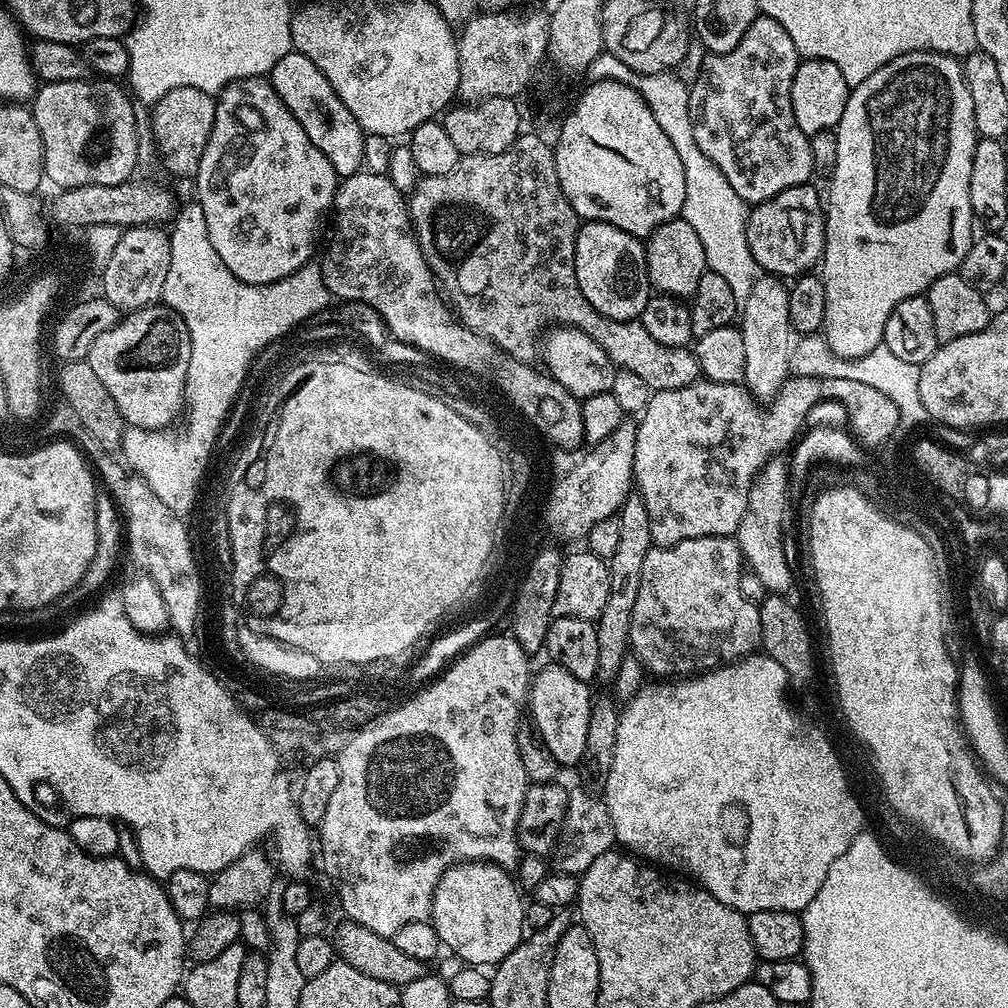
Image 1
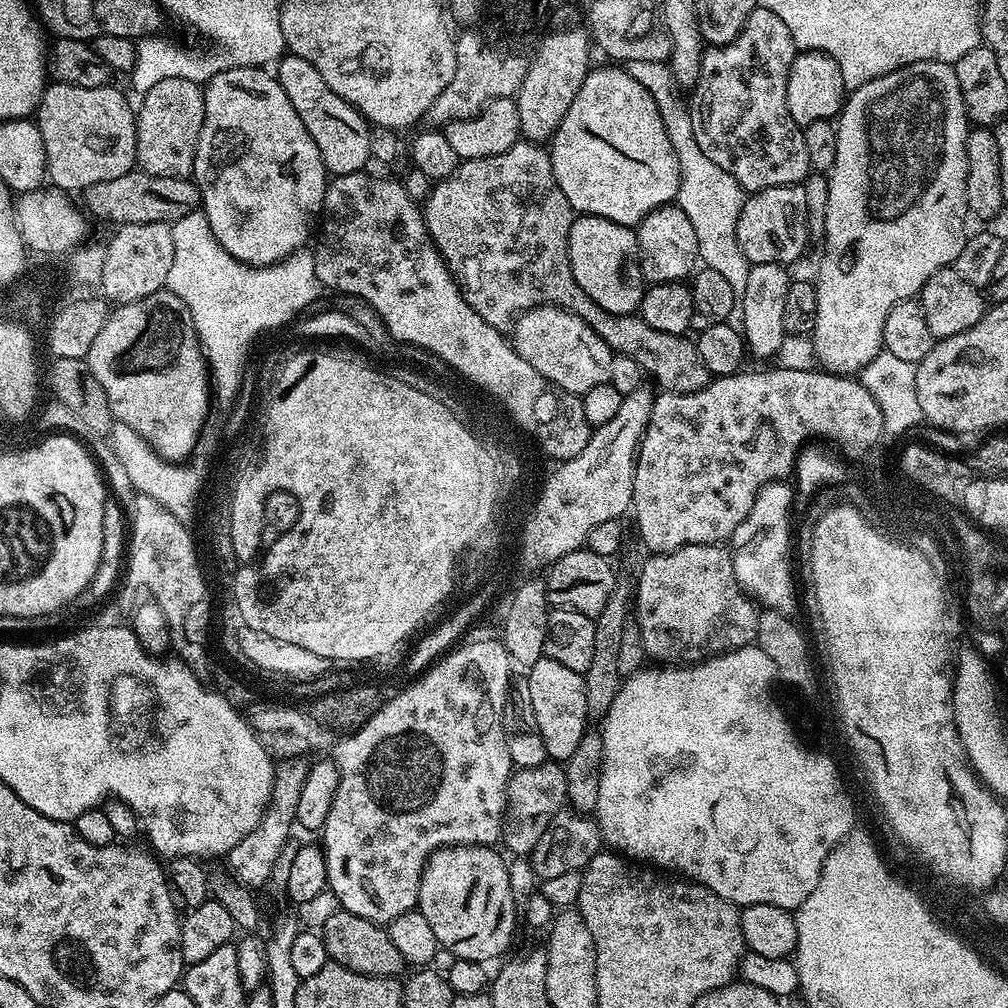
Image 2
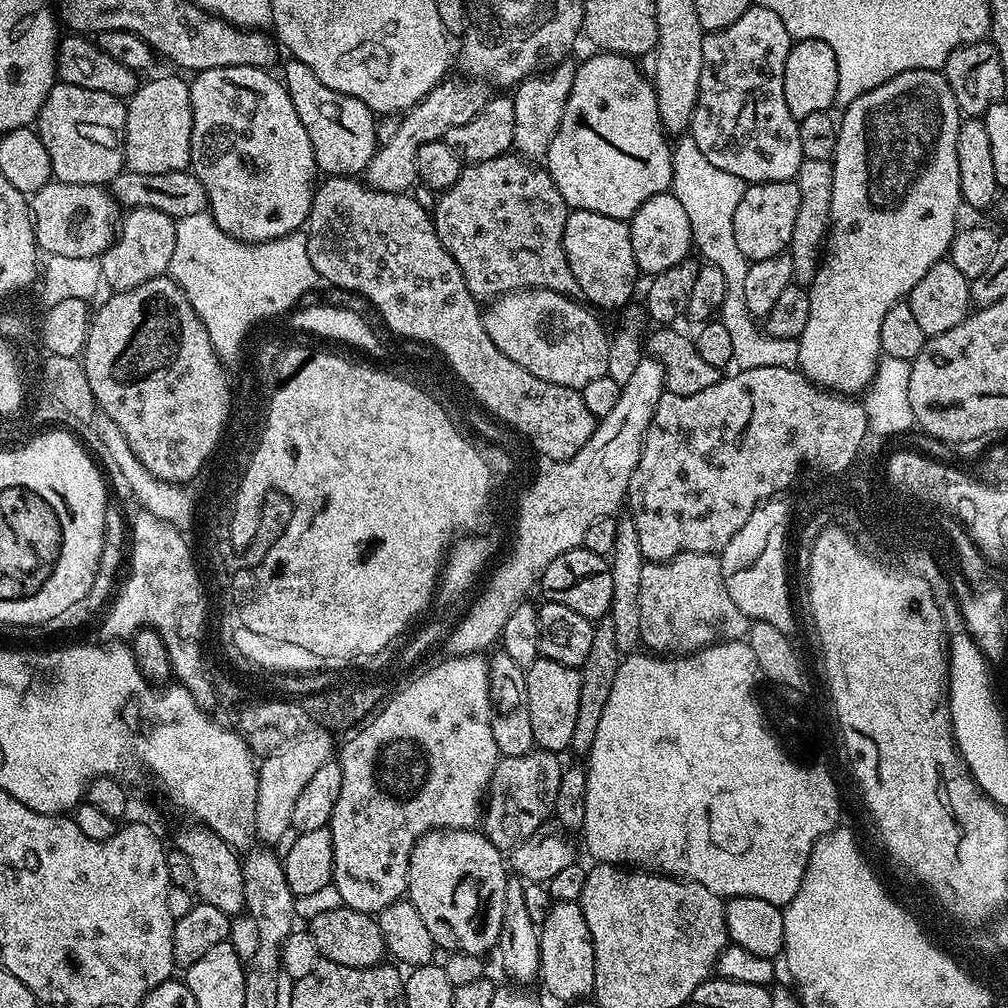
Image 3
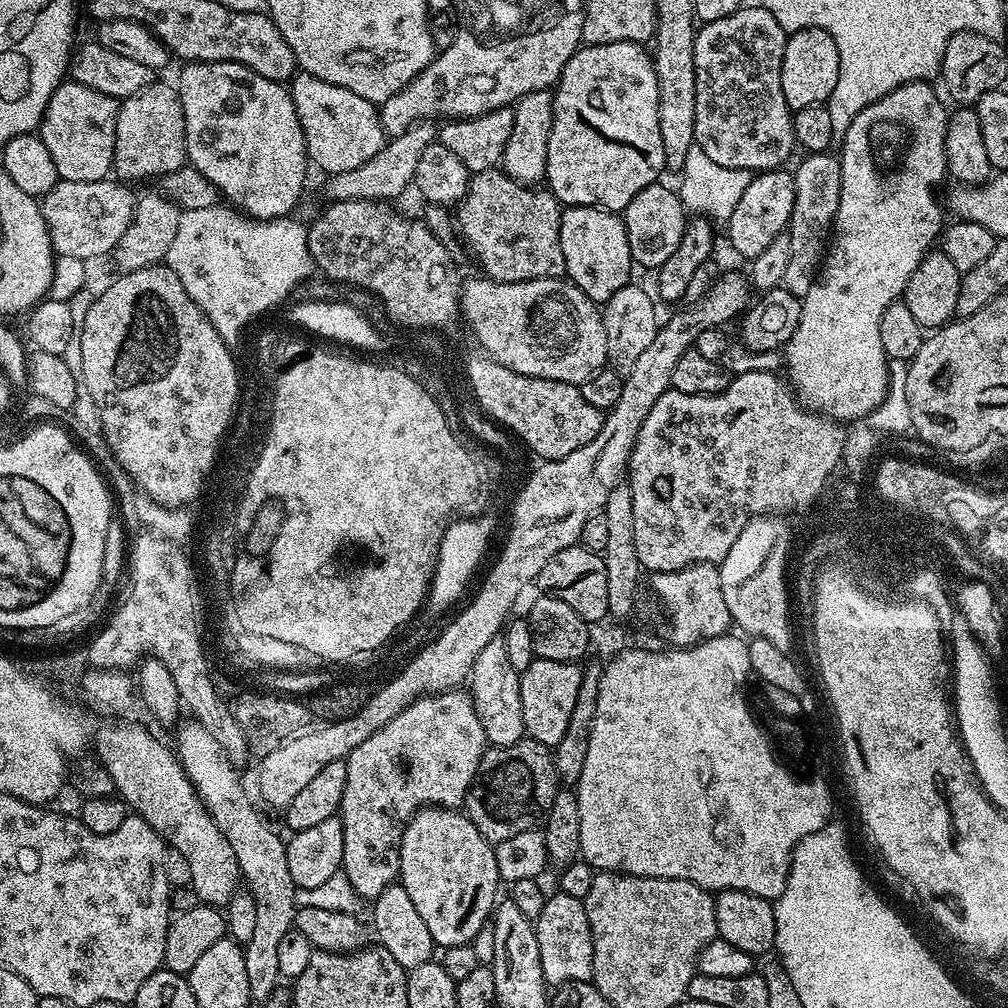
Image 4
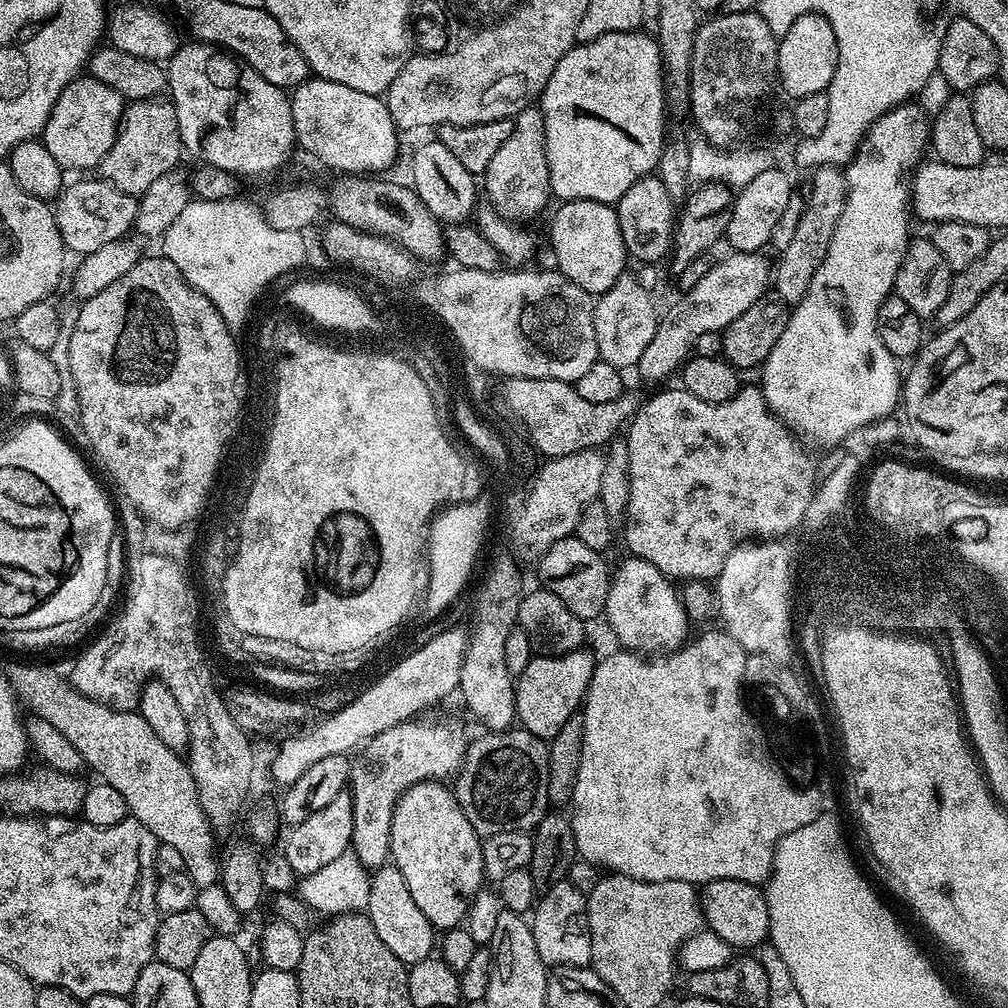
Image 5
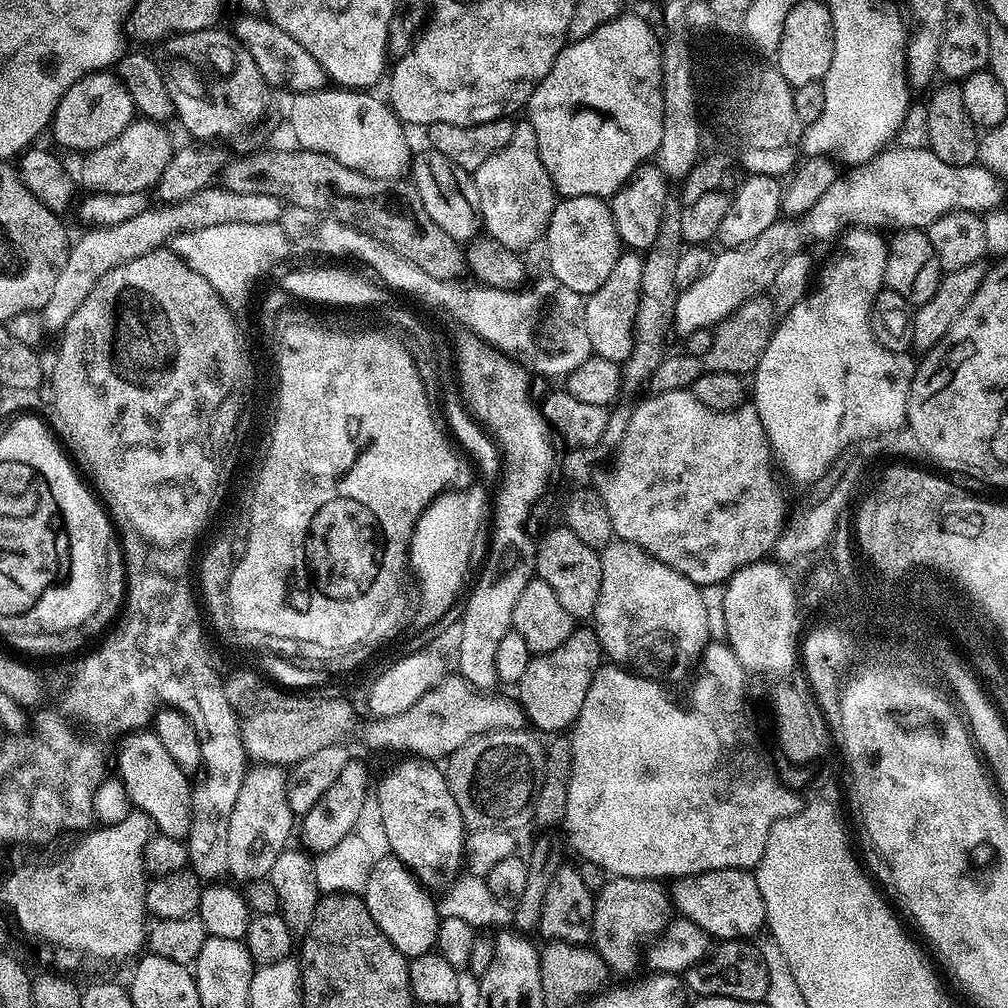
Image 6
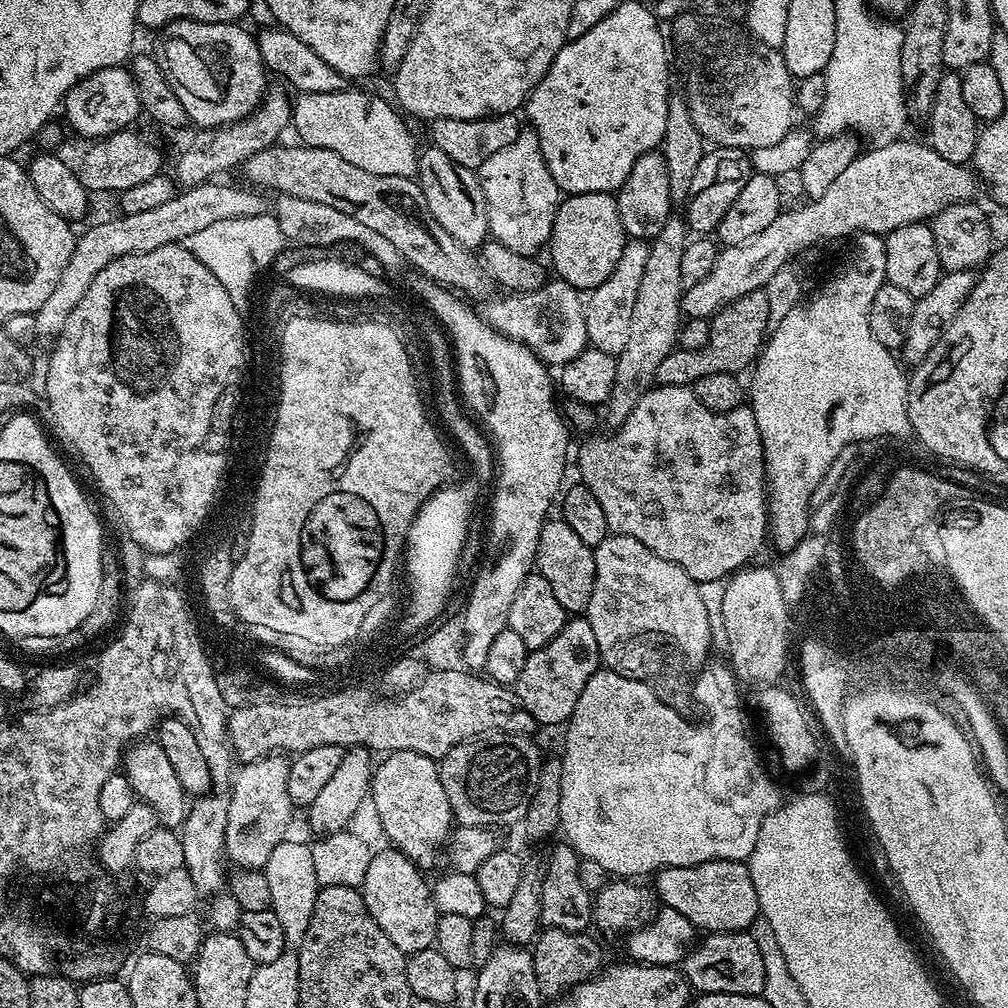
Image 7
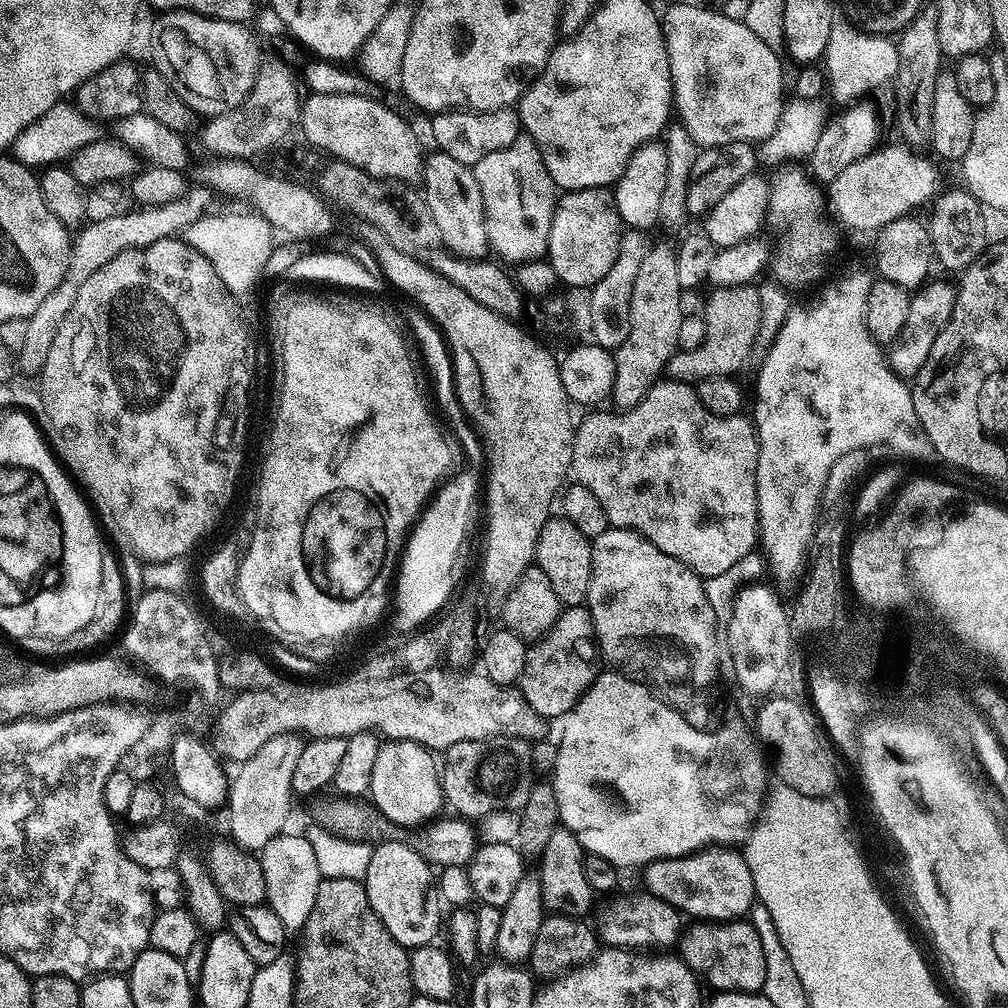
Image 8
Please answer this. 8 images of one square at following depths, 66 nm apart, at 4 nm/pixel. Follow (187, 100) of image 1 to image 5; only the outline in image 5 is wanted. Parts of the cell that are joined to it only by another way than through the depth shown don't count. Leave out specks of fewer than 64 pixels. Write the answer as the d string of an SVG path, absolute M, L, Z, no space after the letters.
M171 99L134 100L125 107L114 146L102 158L98 172L118 190L139 198L162 174L180 164L180 156L180 127Z

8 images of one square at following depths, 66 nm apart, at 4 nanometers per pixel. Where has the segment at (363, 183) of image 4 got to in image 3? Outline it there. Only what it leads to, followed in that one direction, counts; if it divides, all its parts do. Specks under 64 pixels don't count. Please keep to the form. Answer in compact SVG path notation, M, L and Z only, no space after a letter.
M475 78L452 79L441 80L427 98L403 113L394 138L377 147L376 153L372 155L372 161L362 173L369 188L377 188L383 192L407 193L418 180L416 175L418 150L422 150L426 142L443 140L446 130L454 130L454 126L470 122L470 118L474 118L474 114L478 114L478 110L482 110L484 103L490 99L490 92L487 92L489 89L481 81Z

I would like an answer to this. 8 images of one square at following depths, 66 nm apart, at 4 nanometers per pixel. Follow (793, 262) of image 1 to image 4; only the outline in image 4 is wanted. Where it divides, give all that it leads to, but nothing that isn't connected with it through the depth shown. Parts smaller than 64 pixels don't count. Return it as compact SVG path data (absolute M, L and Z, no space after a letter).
M773 170L753 175L750 186L746 186L742 198L738 198L738 206L734 206L734 214L730 214L726 221L728 240L733 250L747 258L762 254L762 250L787 229L793 210L794 178L791 171Z

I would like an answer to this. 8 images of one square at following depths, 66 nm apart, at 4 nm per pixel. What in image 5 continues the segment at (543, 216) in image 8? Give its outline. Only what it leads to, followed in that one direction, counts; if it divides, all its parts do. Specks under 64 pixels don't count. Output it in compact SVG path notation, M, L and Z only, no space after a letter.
M539 107L522 109L512 120L512 133L494 153L490 166L482 173L482 188L488 191L491 207L513 222L532 222L552 196L544 145L544 119Z

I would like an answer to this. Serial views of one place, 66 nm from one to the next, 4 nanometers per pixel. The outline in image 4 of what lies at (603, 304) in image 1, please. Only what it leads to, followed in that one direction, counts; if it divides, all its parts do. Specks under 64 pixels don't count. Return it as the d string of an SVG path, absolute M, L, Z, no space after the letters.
M590 206L565 207L560 214L560 241L567 279L590 299L597 302L609 300L633 279L630 242L626 238L624 221L617 213Z

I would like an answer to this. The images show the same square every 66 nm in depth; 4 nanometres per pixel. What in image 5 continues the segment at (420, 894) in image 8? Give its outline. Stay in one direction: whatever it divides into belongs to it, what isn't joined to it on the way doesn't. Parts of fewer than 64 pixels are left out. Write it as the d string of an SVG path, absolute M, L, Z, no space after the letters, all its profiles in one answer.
M388 862L383 868L375 869L370 879L369 906L366 914L378 938L382 938L382 942L386 942L386 947L394 953L394 958L398 958L406 966L429 959L437 947L438 932L428 921L426 914L418 910L414 897L406 887L406 878L402 878L395 864Z

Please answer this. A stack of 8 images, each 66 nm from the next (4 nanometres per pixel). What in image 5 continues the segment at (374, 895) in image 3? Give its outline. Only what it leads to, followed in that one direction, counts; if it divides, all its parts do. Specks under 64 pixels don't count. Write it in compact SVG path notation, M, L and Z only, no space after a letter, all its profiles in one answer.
M444 716L437 720L424 719L413 718L373 736L359 749L360 757L351 761L353 836L350 848L368 870L383 868L389 859L390 822L400 795L425 780L444 782L455 777L464 762L470 740L464 737L463 726Z

